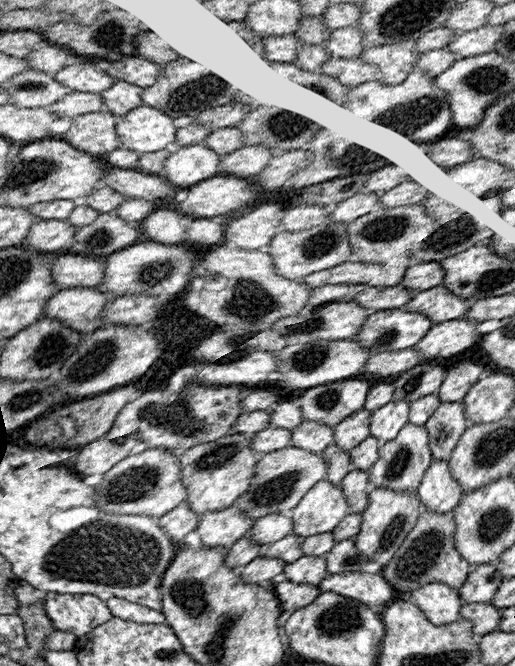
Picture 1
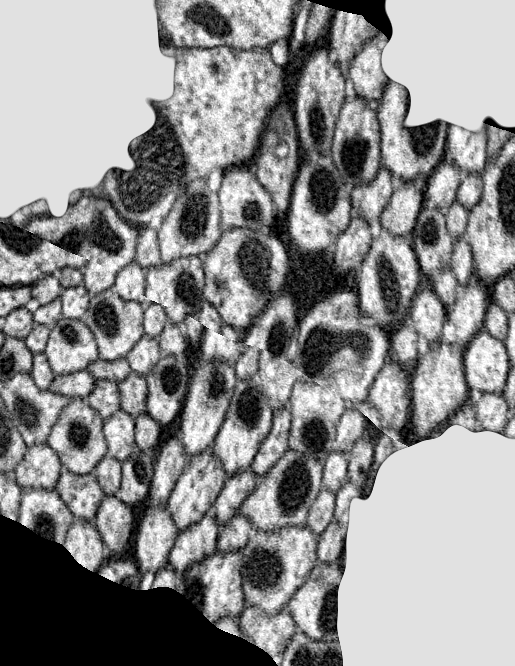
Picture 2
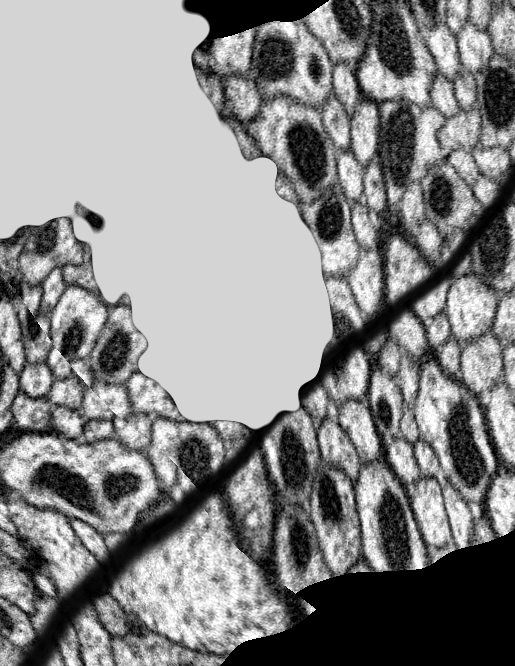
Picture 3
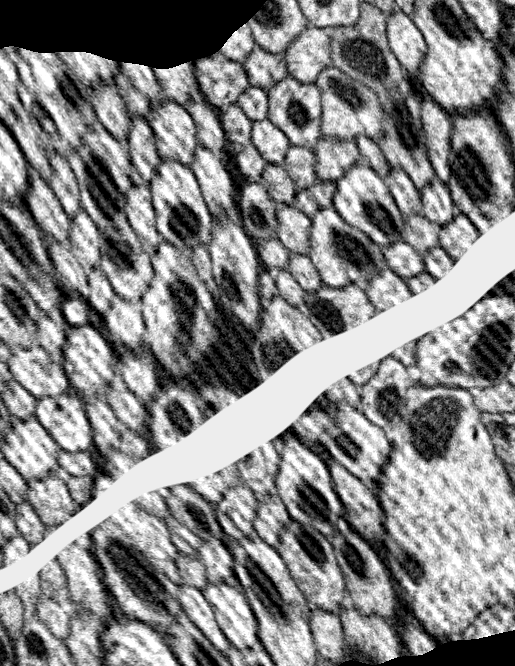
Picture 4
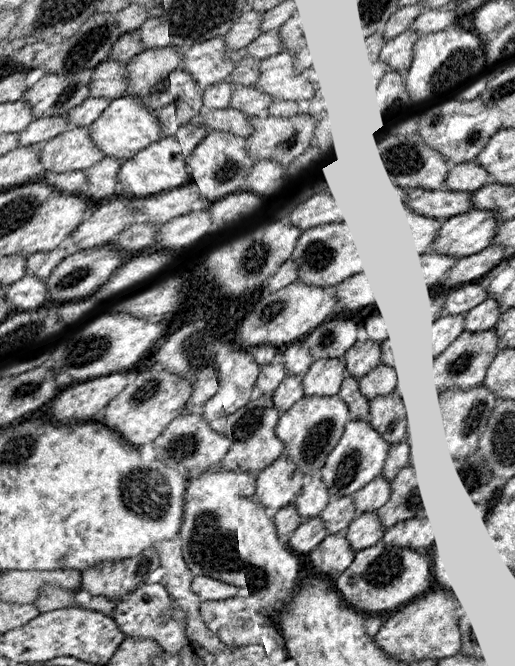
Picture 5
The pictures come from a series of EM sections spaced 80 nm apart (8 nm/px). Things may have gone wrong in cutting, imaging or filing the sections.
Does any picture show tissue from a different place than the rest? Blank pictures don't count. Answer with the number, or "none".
none

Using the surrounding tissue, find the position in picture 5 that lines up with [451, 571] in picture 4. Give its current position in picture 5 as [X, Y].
[19, 495]

